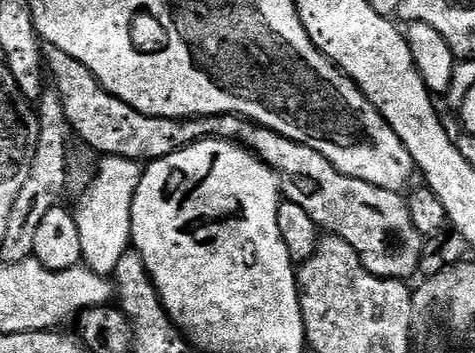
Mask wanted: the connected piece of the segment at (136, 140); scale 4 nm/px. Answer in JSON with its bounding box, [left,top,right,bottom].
[53,62,425,281]

